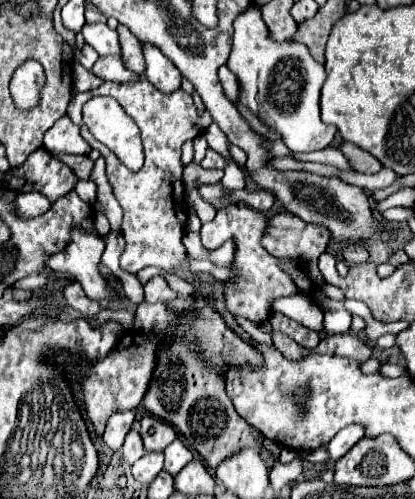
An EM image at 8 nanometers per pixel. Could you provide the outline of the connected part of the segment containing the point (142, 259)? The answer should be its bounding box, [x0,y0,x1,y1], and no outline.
[67,78,203,272]

